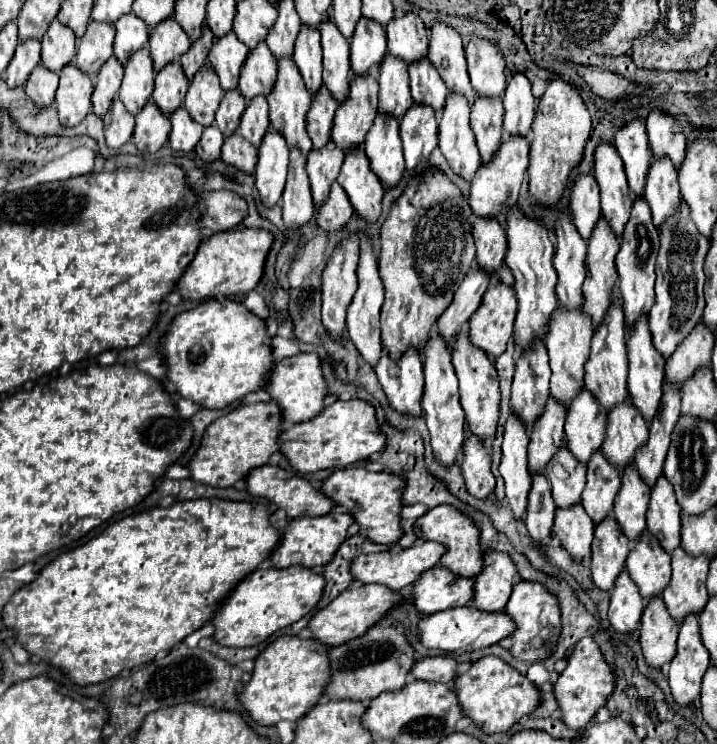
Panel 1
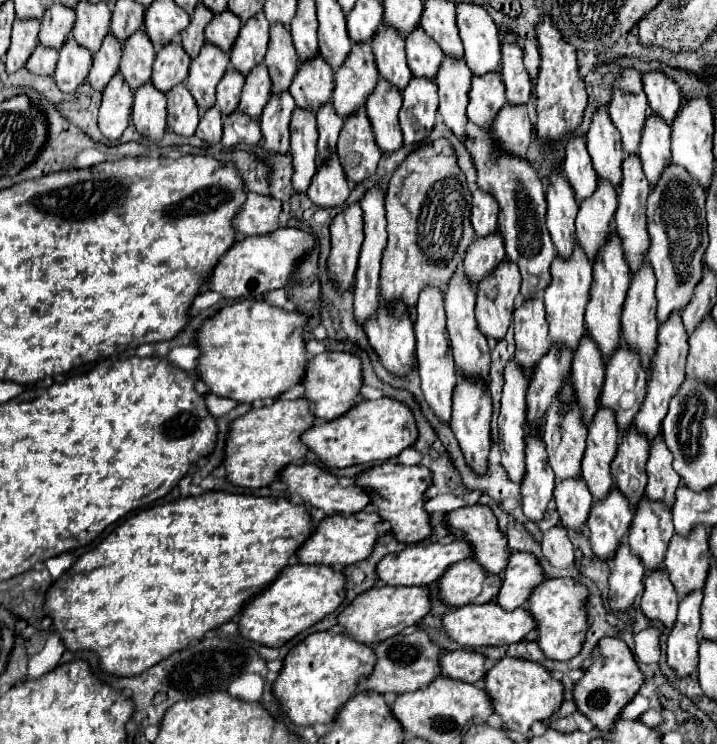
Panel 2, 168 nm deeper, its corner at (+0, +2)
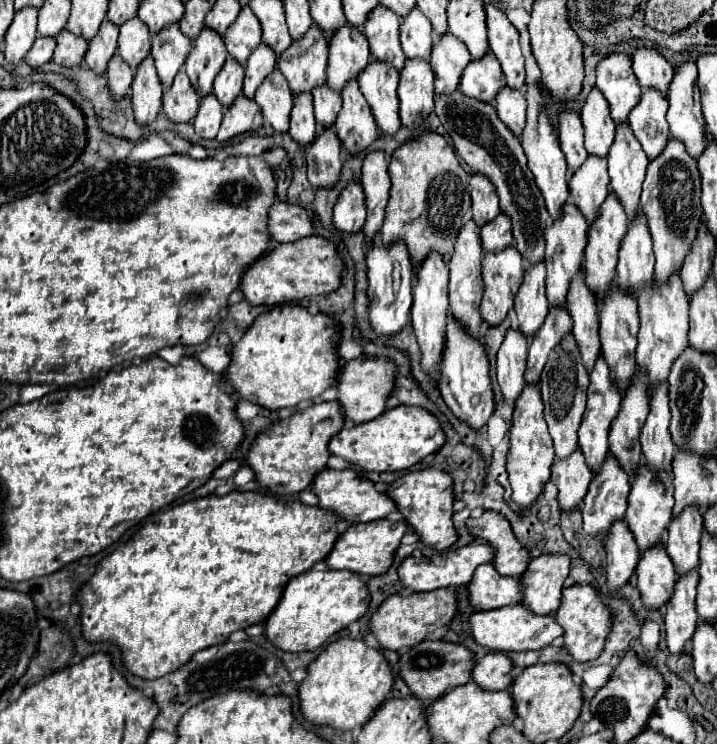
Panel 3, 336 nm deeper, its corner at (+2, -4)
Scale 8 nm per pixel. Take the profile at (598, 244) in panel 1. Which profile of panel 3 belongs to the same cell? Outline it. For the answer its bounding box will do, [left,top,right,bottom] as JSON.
[570,154,610,224]

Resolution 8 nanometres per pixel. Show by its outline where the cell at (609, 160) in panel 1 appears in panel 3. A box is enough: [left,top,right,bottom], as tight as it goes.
[580,86,616,158]

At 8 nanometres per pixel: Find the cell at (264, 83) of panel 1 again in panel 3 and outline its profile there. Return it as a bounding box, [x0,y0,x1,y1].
[224,6,262,64]

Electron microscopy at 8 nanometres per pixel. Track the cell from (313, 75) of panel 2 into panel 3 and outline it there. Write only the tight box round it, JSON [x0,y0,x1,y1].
[278,24,328,94]

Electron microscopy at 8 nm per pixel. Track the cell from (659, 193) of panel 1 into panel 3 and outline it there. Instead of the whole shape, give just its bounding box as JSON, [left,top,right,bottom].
[628,88,670,160]

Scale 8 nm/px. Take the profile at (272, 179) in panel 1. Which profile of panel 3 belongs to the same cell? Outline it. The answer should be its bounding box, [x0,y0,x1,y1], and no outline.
[254,70,292,132]

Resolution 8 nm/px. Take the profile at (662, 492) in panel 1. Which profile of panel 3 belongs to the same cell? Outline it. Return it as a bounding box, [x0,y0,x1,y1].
[640,382,676,470]

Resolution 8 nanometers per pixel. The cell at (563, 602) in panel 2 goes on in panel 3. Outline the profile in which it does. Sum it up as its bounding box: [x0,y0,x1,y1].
[556,584,612,662]

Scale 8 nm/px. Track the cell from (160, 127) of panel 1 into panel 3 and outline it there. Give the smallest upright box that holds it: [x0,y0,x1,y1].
[132,56,162,126]

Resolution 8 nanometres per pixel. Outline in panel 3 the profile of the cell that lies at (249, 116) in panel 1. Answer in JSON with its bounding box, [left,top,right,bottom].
[242,44,276,98]

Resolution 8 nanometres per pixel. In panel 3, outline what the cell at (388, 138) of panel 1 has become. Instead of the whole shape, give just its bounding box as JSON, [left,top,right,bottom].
[358,60,400,134]

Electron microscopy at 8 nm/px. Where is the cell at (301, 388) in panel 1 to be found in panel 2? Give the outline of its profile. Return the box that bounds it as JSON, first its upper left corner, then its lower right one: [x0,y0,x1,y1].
[300,352,362,420]

